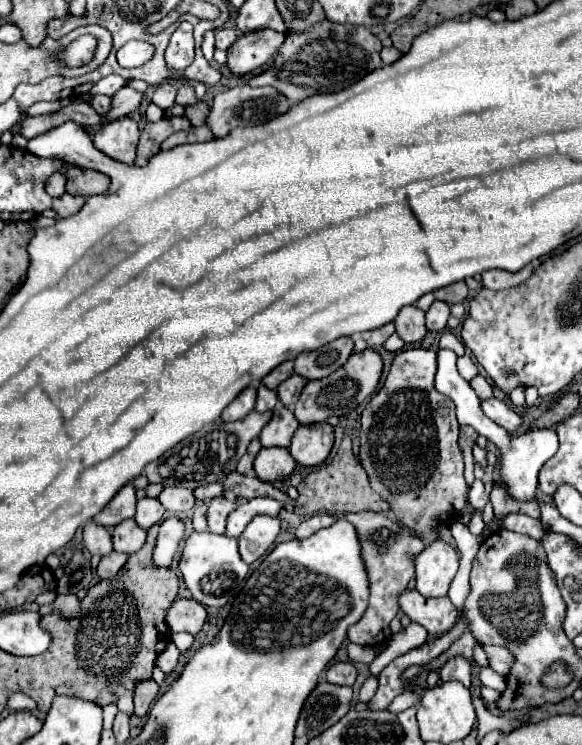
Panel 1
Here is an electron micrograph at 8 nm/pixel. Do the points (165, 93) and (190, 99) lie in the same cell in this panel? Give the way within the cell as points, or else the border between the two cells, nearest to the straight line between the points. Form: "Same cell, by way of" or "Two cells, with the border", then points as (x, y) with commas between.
Two cells, with the border (176, 104), (176, 96), (179, 83)

